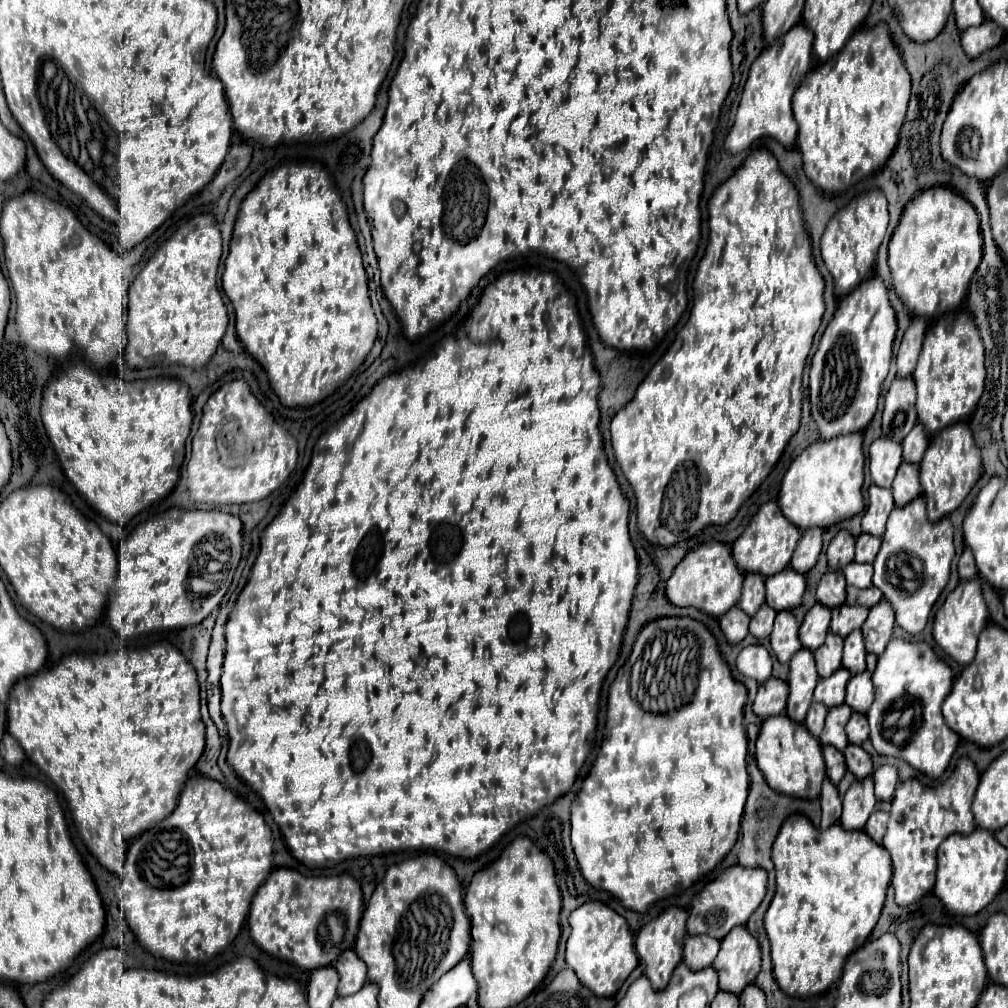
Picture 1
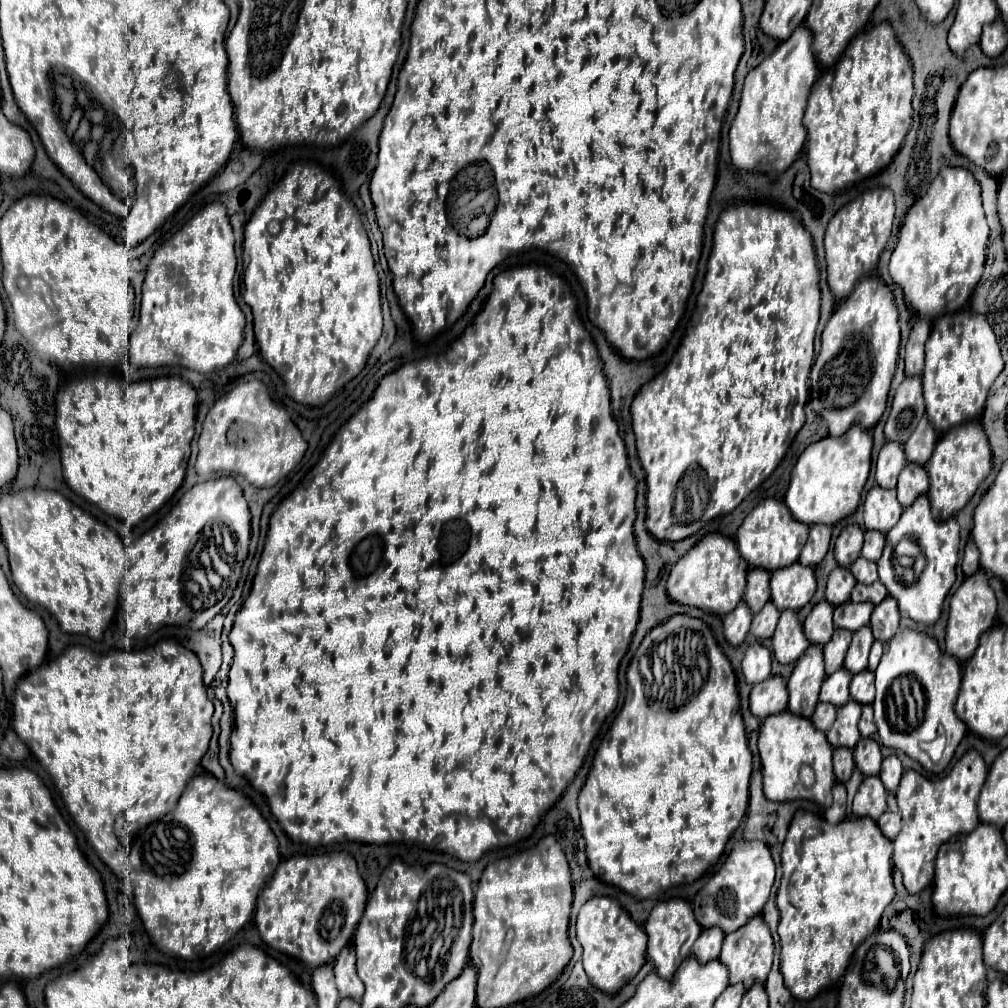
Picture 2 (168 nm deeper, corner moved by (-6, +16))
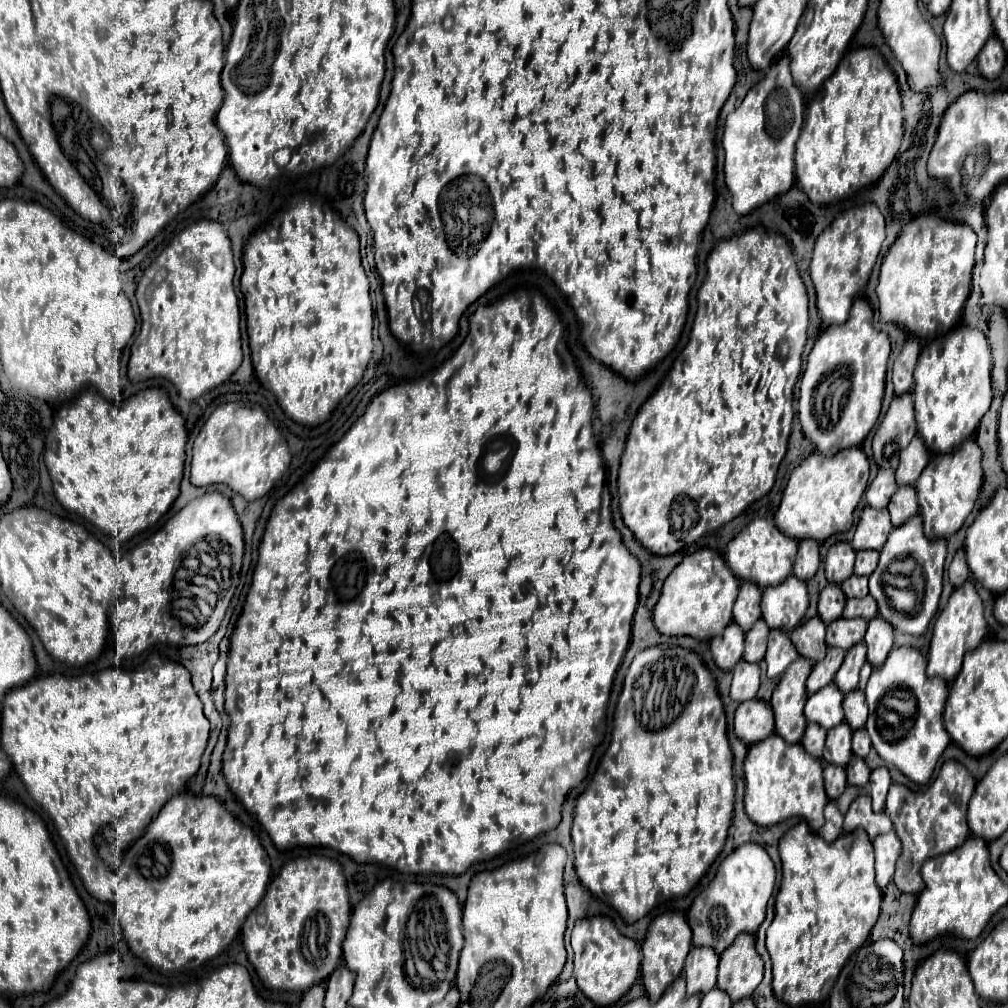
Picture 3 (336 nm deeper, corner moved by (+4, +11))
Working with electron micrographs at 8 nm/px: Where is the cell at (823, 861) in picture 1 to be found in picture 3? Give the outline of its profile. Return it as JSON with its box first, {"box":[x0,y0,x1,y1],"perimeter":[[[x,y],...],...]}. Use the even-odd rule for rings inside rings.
{"box":[767,823,883,1005],"perimeter":[[[799,823],[781,839],[779,855],[783,863],[783,879],[775,899],[775,919],[767,929],[767,951],[773,961],[773,993],[787,1005],[825,1001],[841,967],[865,943],[879,917],[883,893],[875,883],[873,845],[861,831],[845,833],[835,843],[827,843],[813,833],[807,823]]]}

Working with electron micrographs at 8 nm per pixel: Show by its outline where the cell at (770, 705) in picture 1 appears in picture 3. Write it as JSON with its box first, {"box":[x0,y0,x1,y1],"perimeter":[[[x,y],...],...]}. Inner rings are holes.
{"box":[735,699,775,745],"perimeter":[[[759,699],[745,701],[745,705],[737,707],[735,713],[735,735],[745,741],[745,745],[755,745],[765,737],[773,735],[775,717],[773,709]]]}

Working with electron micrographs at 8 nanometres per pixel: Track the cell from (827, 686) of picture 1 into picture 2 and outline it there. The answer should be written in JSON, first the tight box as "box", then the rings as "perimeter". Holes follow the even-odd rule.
{"box":[819,668,851,706],"perimeter":[[[839,668],[835,674],[831,674],[823,680],[819,700],[831,702],[835,706],[845,704],[849,698],[849,682],[851,682],[851,672],[845,668]]]}

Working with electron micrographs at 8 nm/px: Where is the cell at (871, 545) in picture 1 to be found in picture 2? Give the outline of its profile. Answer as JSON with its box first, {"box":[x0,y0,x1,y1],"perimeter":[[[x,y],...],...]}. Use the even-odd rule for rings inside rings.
{"box":[861,530,885,560],"perimeter":[[[865,530],[865,542],[861,556],[867,556],[867,560],[879,560],[885,544],[885,534],[877,530]]]}

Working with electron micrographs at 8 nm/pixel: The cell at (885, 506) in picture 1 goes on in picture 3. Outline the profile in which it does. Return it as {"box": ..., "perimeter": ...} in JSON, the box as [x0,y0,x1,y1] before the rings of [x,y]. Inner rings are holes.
{"box":[851,507,893,551],"perimeter":[[[865,507],[855,531],[855,537],[851,541],[851,547],[855,551],[863,551],[863,549],[875,549],[881,551],[889,533],[891,533],[893,525],[889,521],[889,511],[887,509],[871,509]]]}

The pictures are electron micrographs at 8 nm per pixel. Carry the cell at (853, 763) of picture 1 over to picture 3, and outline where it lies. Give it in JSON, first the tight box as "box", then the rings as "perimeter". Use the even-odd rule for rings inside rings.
{"box":[845,757,871,787],"perimeter":[[[853,757],[853,761],[845,767],[845,771],[847,771],[847,783],[849,783],[849,785],[865,787],[865,785],[869,783],[869,775],[871,775],[871,771],[869,771],[869,767],[865,765],[863,759]]]}

